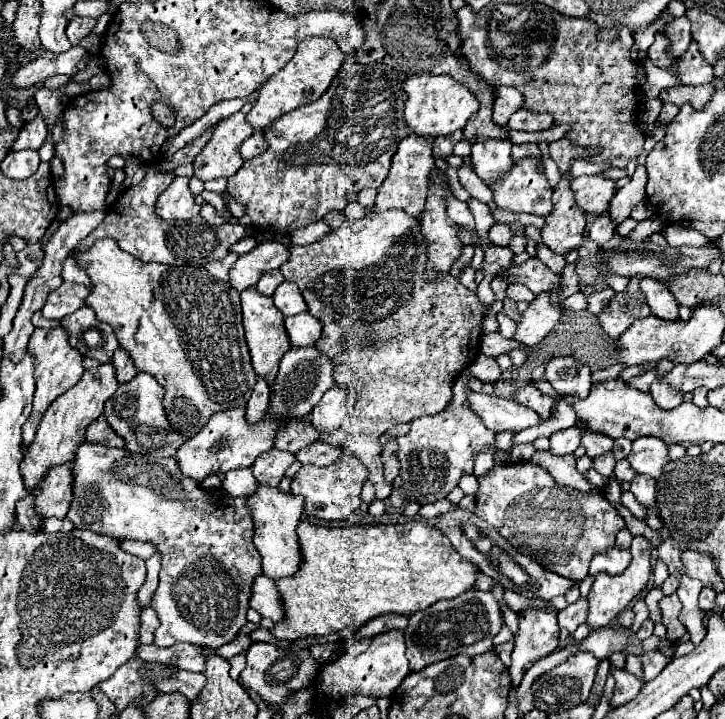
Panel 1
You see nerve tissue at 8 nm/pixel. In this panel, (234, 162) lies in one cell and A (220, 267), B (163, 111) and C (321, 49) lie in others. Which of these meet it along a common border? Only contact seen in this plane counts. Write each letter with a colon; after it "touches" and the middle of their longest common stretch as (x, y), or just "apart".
A: apart
B: apart
C: touches (247, 119)

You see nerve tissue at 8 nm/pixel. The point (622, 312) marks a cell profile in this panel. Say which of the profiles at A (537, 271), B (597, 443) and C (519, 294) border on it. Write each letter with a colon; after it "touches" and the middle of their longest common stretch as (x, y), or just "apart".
A: apart
B: apart
C: apart

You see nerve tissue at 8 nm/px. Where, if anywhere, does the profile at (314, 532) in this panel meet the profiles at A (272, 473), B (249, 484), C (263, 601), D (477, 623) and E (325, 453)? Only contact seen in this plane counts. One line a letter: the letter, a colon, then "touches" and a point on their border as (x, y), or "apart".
A: apart
B: apart
C: touches (280, 602)
D: touches (441, 599)
E: apart

